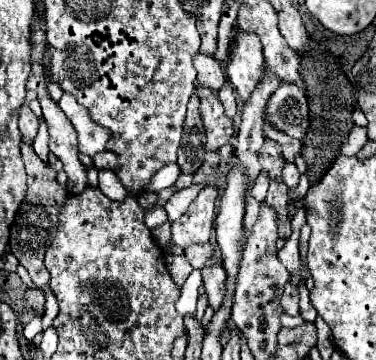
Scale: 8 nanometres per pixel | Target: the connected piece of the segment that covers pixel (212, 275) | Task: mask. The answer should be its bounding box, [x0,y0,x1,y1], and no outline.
[201,261,225,309]

